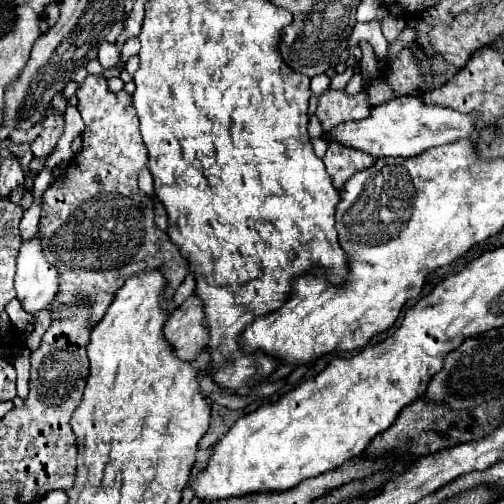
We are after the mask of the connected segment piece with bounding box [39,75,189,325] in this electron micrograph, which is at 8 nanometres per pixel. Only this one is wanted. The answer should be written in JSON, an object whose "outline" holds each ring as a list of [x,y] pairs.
{"outline":[[[87,75],[87,79],[77,89],[79,113],[85,121],[83,131],[83,149],[69,161],[67,169],[55,179],[55,183],[43,195],[43,213],[41,213],[41,241],[45,247],[45,257],[59,271],[59,293],[53,303],[53,317],[57,317],[57,305],[87,299],[93,303],[91,325],[95,325],[107,311],[113,301],[115,291],[131,275],[143,273],[147,269],[161,269],[167,277],[167,297],[175,293],[189,271],[189,261],[181,255],[179,247],[169,239],[165,231],[155,225],[155,201],[143,193],[137,185],[137,175],[147,167],[147,149],[139,135],[137,113],[131,105],[131,95],[127,91],[109,91],[105,77]]]}

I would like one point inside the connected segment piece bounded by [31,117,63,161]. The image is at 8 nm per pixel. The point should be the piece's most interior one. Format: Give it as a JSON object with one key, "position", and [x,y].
{"position":[53,130]}

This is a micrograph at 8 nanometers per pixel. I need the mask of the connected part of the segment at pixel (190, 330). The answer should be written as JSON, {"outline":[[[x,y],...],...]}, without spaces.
{"outline":[[[199,295],[187,297],[187,301],[169,317],[165,325],[165,337],[173,345],[177,357],[183,361],[195,361],[209,345],[209,327],[205,325],[203,303]]]}

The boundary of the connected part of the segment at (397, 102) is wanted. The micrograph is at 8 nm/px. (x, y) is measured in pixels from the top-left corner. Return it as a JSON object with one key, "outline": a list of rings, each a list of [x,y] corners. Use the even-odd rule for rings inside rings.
{"outline":[[[395,97],[373,107],[369,119],[341,123],[329,135],[323,135],[325,141],[341,141],[343,145],[363,149],[377,159],[385,157],[413,157],[431,147],[453,143],[463,137],[471,137],[477,133],[477,113],[461,113],[455,109],[447,109],[443,105],[425,105],[423,97]]]}

